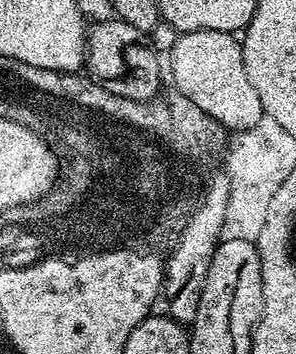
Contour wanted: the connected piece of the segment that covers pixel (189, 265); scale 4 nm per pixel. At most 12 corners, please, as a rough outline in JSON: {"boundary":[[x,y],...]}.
{"boundary":[[211,173],[164,262],[165,313],[193,322],[229,196]]}

